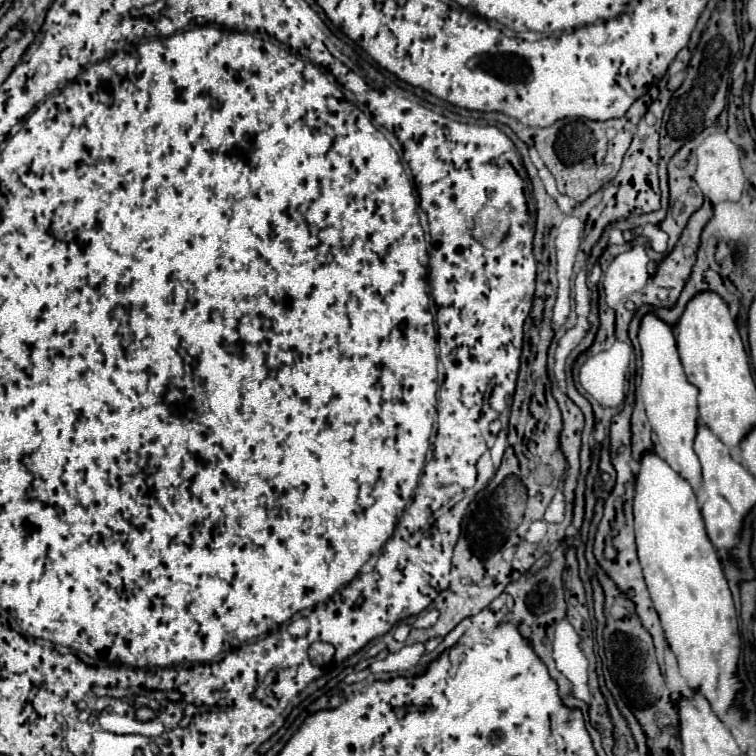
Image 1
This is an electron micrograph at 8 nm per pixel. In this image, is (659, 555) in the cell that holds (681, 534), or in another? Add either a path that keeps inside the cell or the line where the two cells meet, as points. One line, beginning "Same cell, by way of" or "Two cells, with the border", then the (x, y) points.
Same cell, by way of (671, 545)

